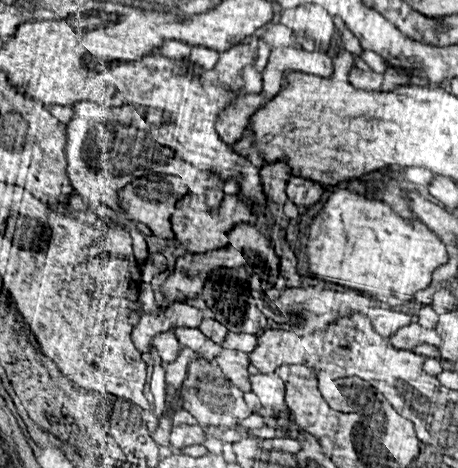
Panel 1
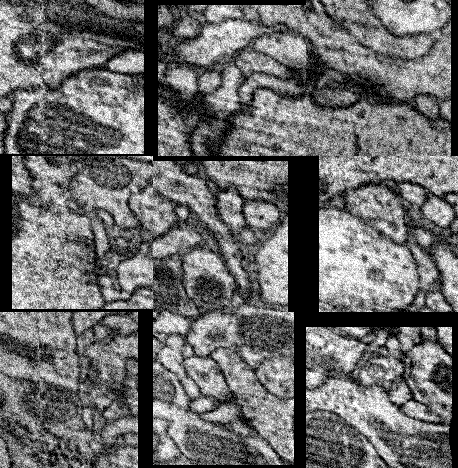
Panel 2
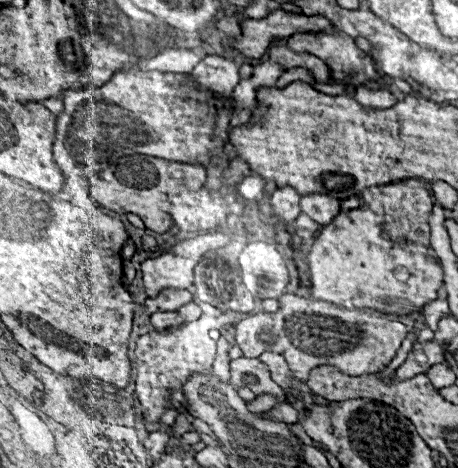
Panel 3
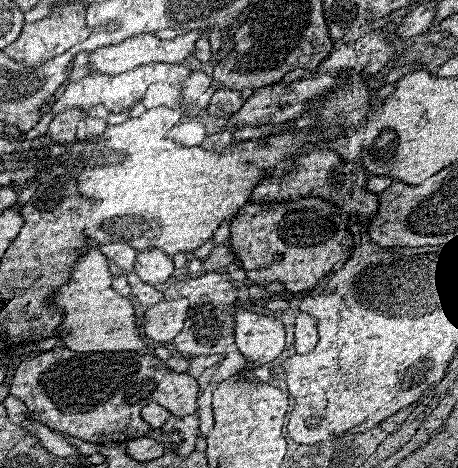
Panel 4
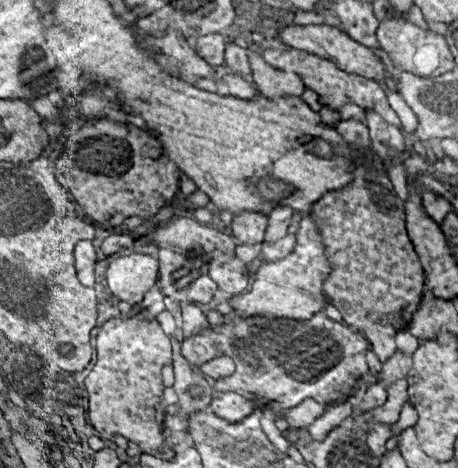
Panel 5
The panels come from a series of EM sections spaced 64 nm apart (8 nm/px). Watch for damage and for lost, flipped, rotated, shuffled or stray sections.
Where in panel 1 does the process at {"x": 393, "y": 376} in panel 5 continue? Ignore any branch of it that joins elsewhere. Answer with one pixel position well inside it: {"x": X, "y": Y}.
{"x": 443, "y": 301}

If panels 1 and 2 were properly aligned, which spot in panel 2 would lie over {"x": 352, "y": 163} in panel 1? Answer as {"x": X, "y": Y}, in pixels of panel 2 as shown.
{"x": 339, "y": 180}

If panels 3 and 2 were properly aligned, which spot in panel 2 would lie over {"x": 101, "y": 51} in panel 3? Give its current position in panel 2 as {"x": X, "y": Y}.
{"x": 51, "y": 53}

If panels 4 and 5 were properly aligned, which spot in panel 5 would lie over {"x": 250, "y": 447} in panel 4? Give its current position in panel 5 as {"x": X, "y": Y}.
{"x": 123, "y": 383}

